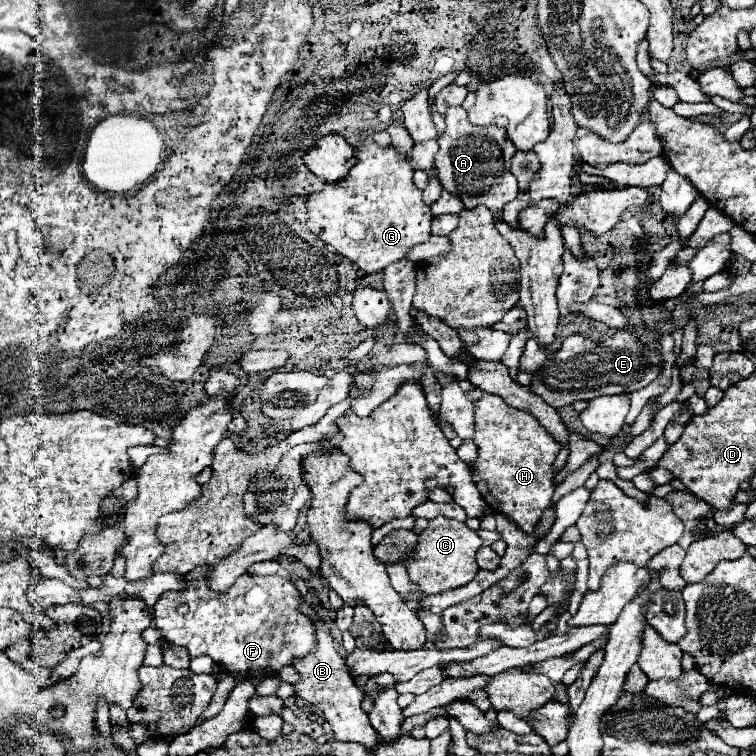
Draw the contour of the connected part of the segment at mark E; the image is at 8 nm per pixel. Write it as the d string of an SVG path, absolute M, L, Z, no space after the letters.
M618 330L610 338L600 342L574 334L562 342L562 348L558 352L554 352L550 358L544 360L542 370L532 374L532 382L528 390L542 396L552 408L560 408L560 406L570 406L576 400L594 400L596 396L602 396L602 394L630 394L634 390L640 390L658 378L658 370L662 368L660 364L662 364L662 358L656 354L654 344L644 346L630 330Z

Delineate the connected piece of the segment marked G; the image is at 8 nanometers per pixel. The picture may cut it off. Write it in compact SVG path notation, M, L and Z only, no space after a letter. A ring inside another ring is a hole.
M376 142L370 144L358 144L354 146L354 158L358 162L336 182L326 182L322 190L312 192L306 198L308 208L308 228L310 232L326 242L328 246L334 246L338 254L346 256L354 264L358 264L364 272L380 272L388 264L402 260L406 252L422 244L430 238L430 220L432 212L430 206L422 200L422 190L412 182L414 170L408 164L408 158L400 154L394 146L378 146Z

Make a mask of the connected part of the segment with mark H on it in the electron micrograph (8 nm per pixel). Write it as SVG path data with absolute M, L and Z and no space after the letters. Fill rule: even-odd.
M484 392L482 398L474 402L474 416L474 444L478 446L478 458L470 468L472 480L494 512L508 516L522 532L532 534L542 520L544 510L554 506L554 460L562 444L552 440L552 434L528 410L512 408L504 404L500 396Z

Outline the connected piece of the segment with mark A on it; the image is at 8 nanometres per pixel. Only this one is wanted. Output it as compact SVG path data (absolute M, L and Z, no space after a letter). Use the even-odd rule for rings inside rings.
M448 108L446 110L446 130L440 134L438 144L440 150L434 156L436 168L440 172L442 186L458 194L466 208L474 208L484 204L492 212L504 208L504 204L512 202L518 196L518 182L514 176L500 176L502 170L508 168L510 156L516 152L514 144L504 136L502 128L490 126L474 126L468 122L468 114L464 108Z

